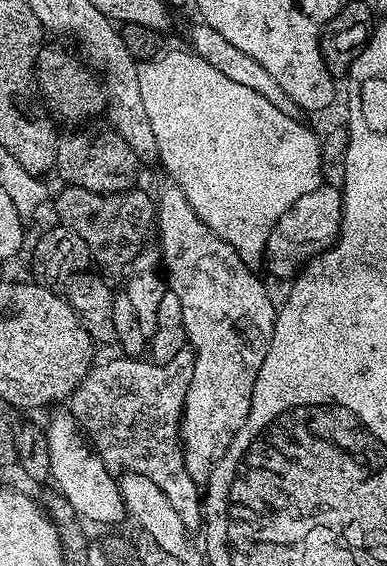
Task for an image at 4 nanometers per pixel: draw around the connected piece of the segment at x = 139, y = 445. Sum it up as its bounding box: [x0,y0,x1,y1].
[68,346,203,532]

